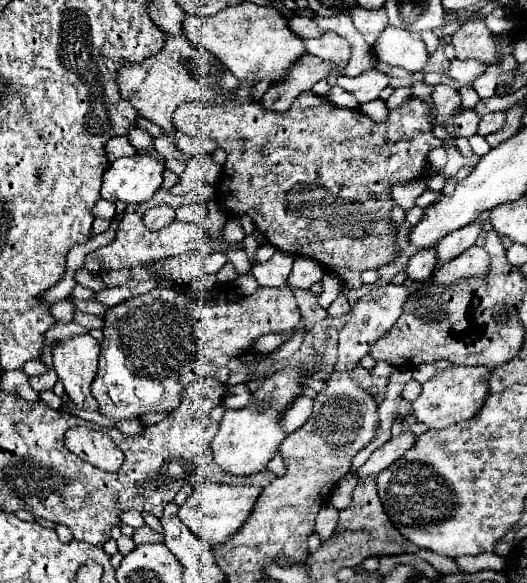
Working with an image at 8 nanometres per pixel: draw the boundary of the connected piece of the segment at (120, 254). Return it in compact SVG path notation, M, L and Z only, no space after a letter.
M127 211L117 237L113 243L109 243L107 247L101 247L93 253L89 253L85 257L85 269L99 275L105 271L113 271L113 269L129 269L135 267L139 263L147 263L147 261L155 261L157 257L167 257L167 255L181 255L183 251L193 251L199 247L199 243L203 241L205 231L193 223L181 223L181 221L173 221L171 225L159 229L159 231L149 231L143 225L143 213L139 211Z

